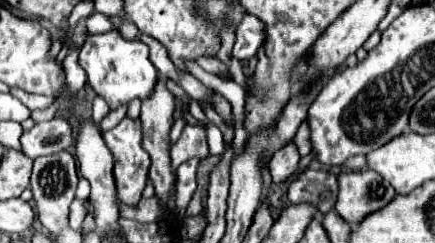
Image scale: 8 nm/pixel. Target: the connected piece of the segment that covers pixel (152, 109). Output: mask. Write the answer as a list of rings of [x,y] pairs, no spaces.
[[[160,76],[160,82],[156,82],[156,90],[152,90],[152,98],[148,98],[148,102],[142,102],[142,114],[140,114],[140,122],[142,122],[142,146],[144,150],[150,154],[152,158],[152,166],[150,166],[150,182],[156,188],[156,196],[160,198],[162,206],[166,206],[168,202],[168,192],[172,188],[174,176],[172,176],[172,168],[170,168],[170,128],[174,124],[172,114],[176,112],[176,100],[174,94],[166,88],[166,78]]]

